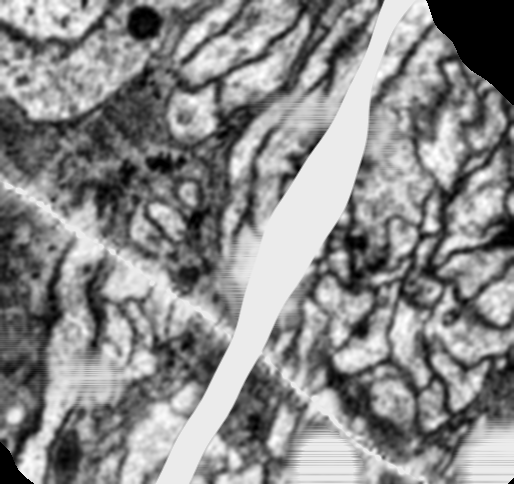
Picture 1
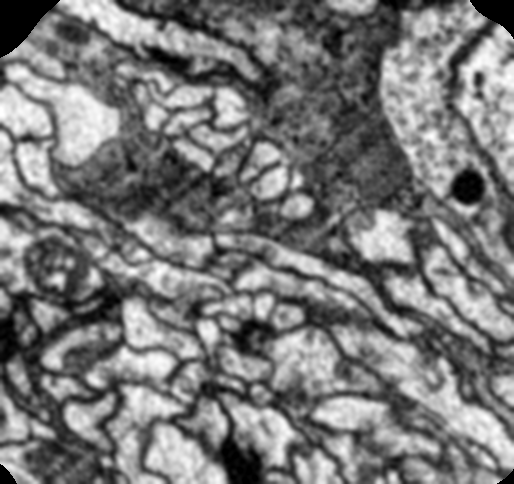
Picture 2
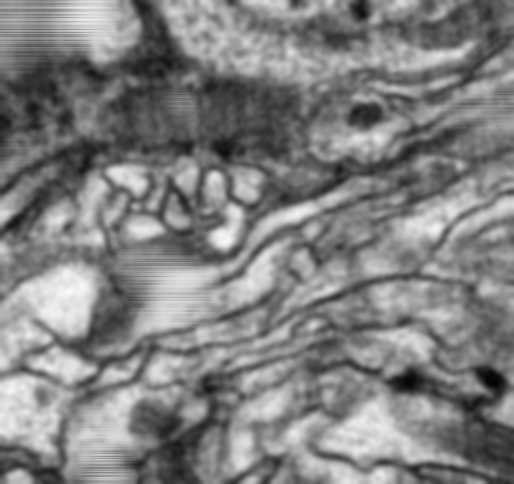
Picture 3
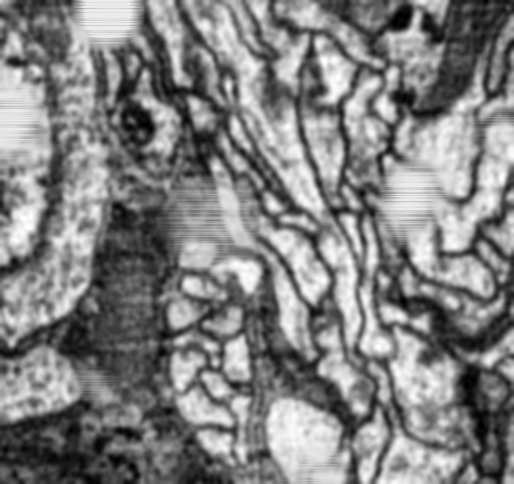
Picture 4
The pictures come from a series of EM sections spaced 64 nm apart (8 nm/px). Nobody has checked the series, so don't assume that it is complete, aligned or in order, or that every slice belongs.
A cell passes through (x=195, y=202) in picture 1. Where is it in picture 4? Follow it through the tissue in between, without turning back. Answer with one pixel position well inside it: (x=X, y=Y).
(x=196, y=254)

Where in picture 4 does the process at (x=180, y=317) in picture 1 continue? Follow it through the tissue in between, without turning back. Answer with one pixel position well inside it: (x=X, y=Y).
(x=237, y=352)

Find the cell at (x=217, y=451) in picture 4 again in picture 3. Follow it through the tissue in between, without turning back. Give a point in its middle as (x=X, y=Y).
(x=54, y=218)

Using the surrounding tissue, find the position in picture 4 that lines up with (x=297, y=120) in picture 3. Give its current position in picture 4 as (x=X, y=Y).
(x=137, y=197)

